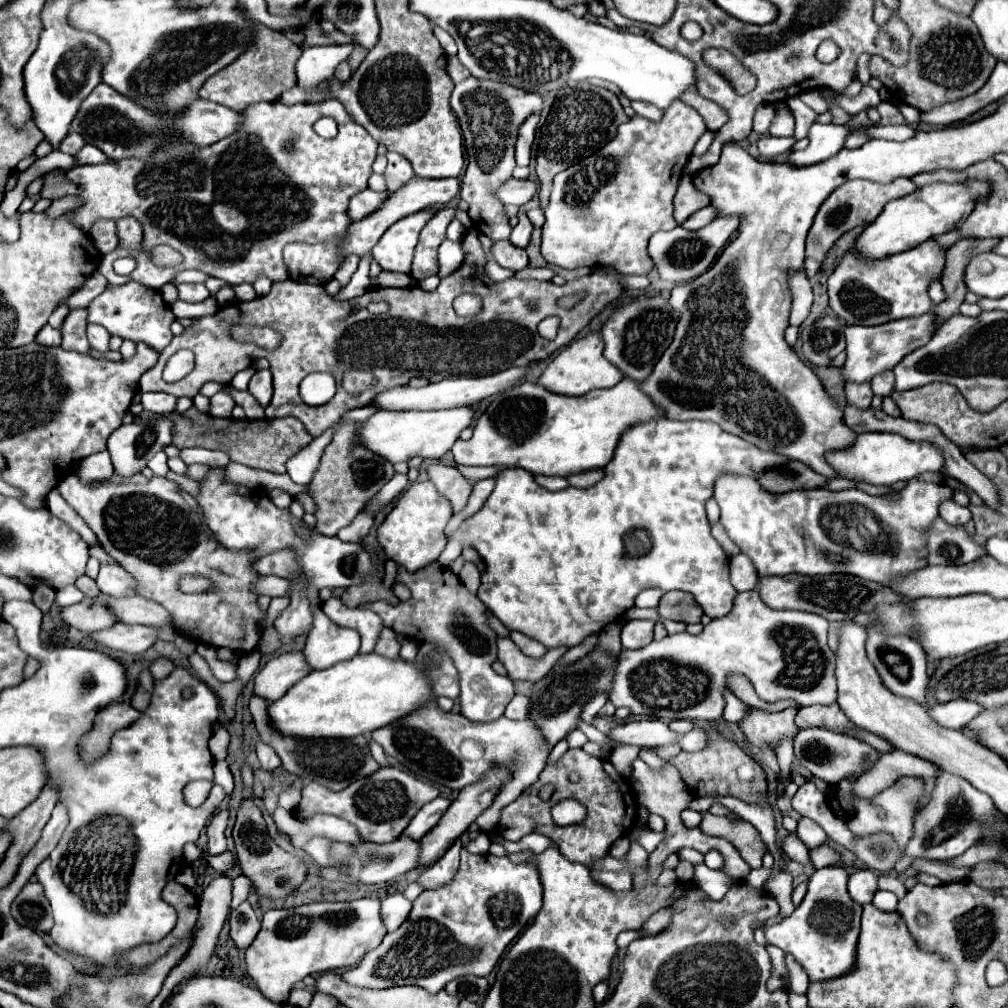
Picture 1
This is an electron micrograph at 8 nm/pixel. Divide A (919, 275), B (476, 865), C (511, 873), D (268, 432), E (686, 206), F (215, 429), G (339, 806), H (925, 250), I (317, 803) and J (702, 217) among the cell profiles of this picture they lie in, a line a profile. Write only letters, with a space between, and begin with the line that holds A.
A H
B C
D F
E
G I
J

